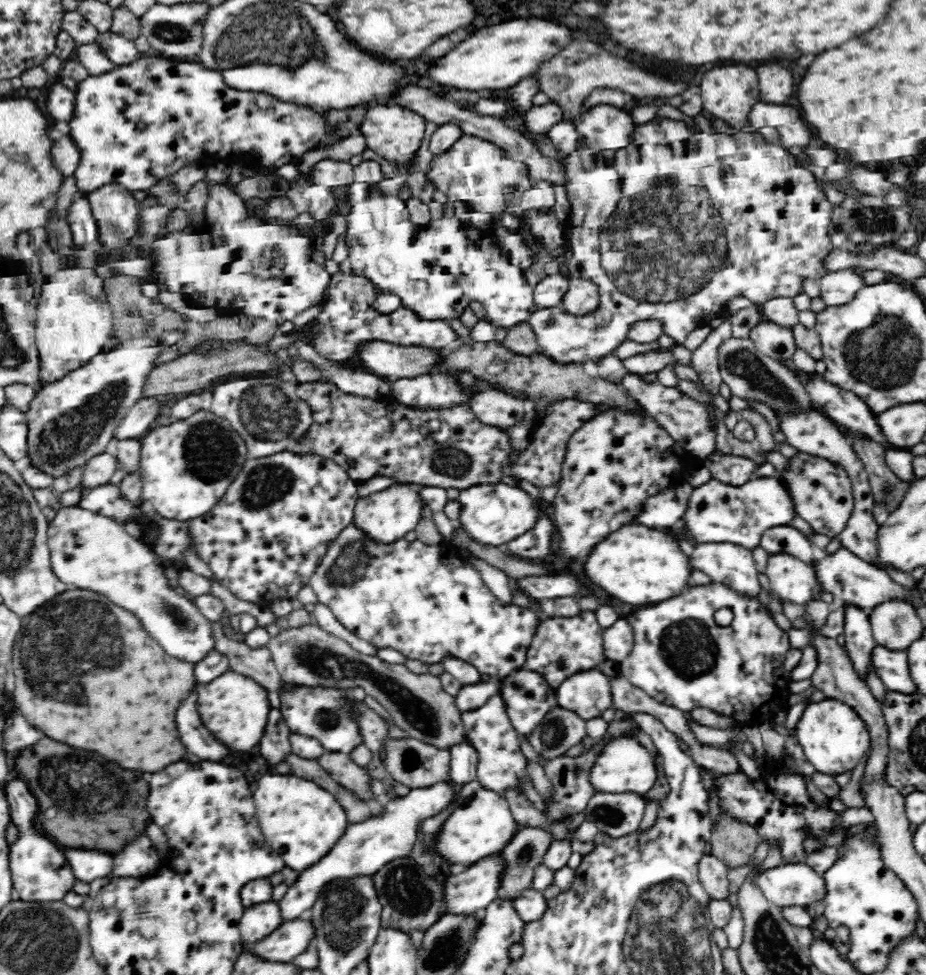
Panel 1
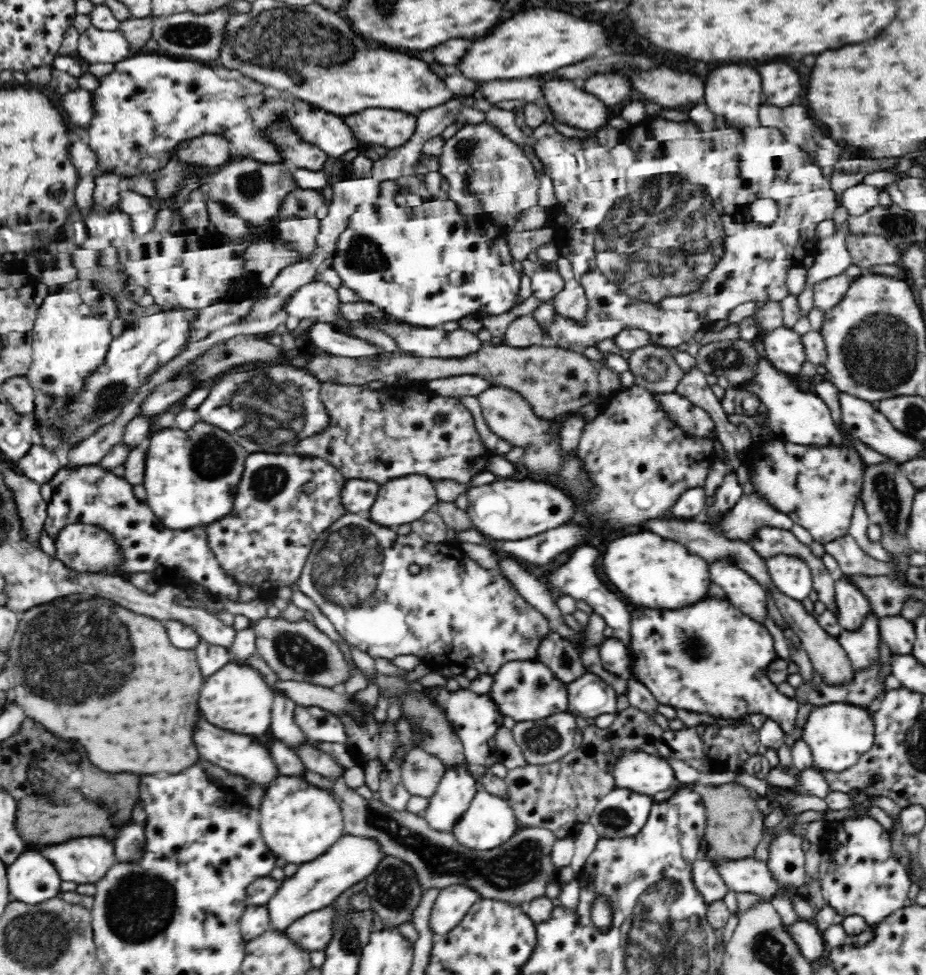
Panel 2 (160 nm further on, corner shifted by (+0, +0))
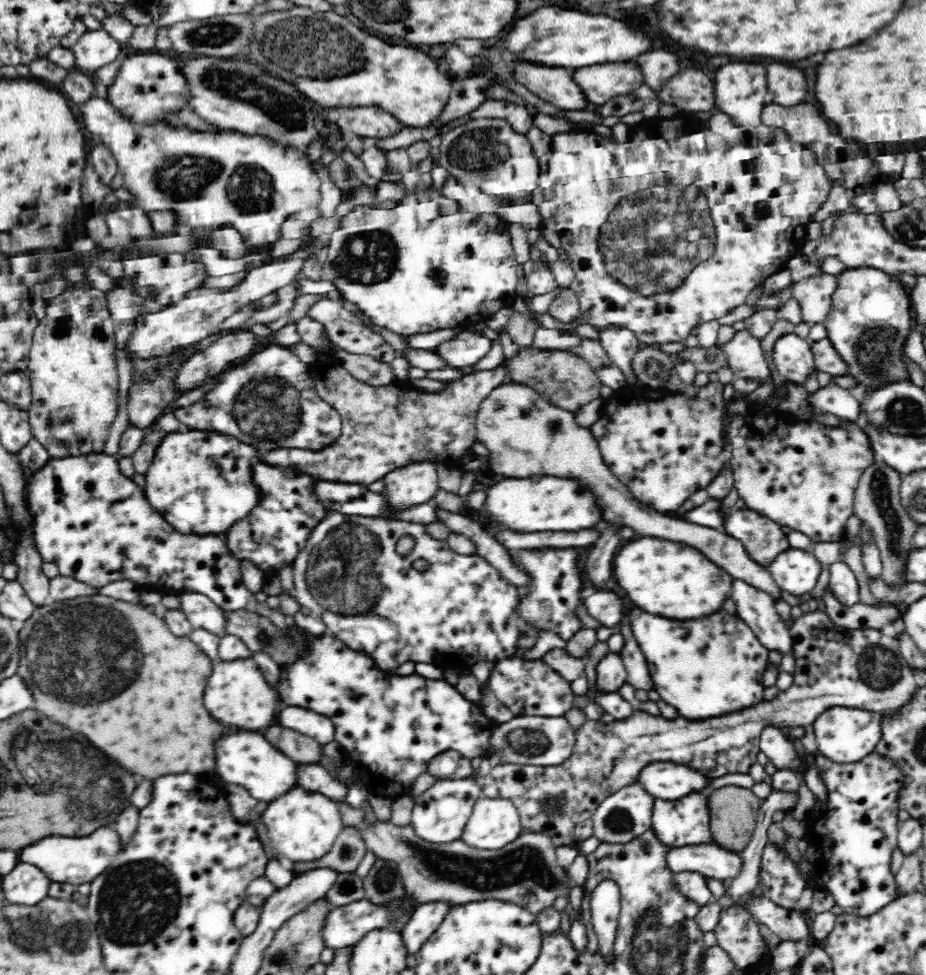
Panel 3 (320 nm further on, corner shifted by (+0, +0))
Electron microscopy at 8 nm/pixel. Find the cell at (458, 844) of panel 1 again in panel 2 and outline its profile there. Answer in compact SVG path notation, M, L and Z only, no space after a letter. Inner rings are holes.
M482 790L474 795L468 810L466 810L454 825L453 833L458 839L459 844L468 848L474 850L492 850L504 844L507 840L510 840L510 837L520 827L517 818L514 816L512 807L508 804L508 800Z

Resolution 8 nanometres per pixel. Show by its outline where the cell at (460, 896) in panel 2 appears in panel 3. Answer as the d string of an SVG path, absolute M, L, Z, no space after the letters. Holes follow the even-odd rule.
M429 902L420 904L410 914L408 922L399 931L406 949L406 956L415 955L418 952L426 939L430 938L432 932L440 926L450 907L450 903Z

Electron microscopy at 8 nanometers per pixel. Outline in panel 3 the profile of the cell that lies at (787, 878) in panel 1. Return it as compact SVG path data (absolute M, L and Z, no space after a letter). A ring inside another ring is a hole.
M714 843L669 847L665 860L670 871L699 872L716 880L732 880L741 869L738 854Z

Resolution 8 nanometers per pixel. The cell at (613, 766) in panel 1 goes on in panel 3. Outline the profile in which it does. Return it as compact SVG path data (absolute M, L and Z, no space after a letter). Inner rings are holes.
M653 762L640 771L638 781L656 799L678 800L692 793L709 793L712 779L686 765Z

